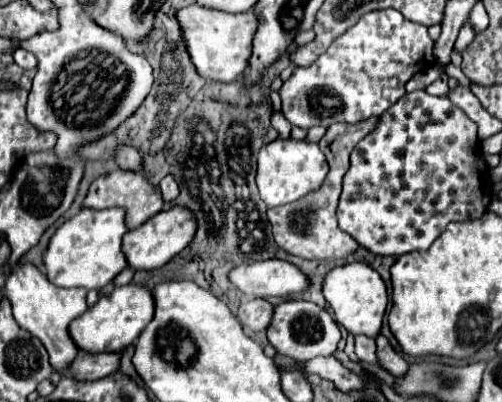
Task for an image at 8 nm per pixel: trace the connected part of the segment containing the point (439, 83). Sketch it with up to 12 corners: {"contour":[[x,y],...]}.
{"contour":[[442,74],[426,88],[428,94],[446,94],[448,76]]}

